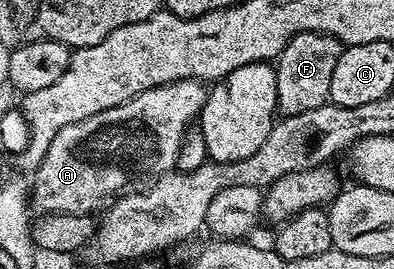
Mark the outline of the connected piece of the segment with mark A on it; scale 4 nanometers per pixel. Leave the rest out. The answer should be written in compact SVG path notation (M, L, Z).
M179 79L146 89L146 93L138 93L114 109L94 113L86 121L66 125L50 141L46 157L31 172L31 210L40 215L92 215L117 198L131 179L152 181L171 172L179 159L184 136L199 116L207 96L201 80Z

